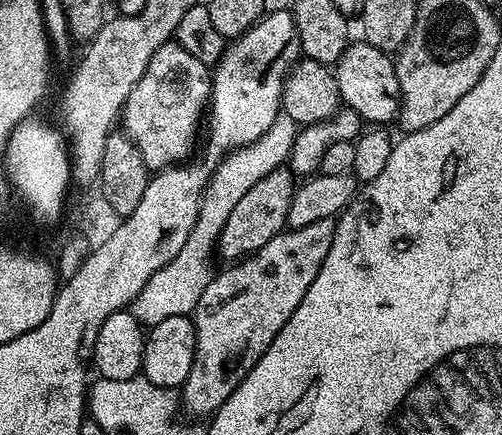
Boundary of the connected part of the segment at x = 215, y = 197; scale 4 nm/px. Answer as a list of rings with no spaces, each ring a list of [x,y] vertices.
[[[278,113],[276,120],[272,120],[272,126],[264,136],[260,136],[252,144],[241,146],[239,150],[231,150],[225,158],[219,162],[210,178],[210,183],[202,191],[202,207],[196,216],[196,224],[192,232],[188,232],[188,240],[184,240],[184,248],[160,268],[140,288],[140,292],[130,303],[128,309],[130,315],[143,327],[149,328],[160,324],[160,320],[168,320],[168,316],[190,316],[198,306],[200,296],[204,296],[204,288],[208,288],[212,277],[210,270],[210,257],[215,257],[218,237],[228,224],[228,216],[232,208],[259,181],[268,176],[268,172],[277,170],[287,165],[292,144],[296,140],[300,127],[292,120],[292,116]]]

